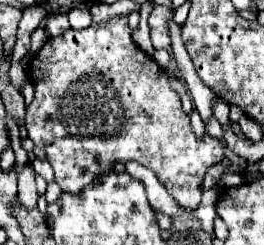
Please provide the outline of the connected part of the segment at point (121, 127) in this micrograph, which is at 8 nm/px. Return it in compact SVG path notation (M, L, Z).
M127 16L91 24L85 30L67 30L57 38L49 38L31 58L29 74L35 86L35 96L33 104L27 108L27 134L35 146L45 150L55 172L55 182L63 192L79 194L85 186L91 186L97 176L113 170L113 162L125 164L133 160L153 170L159 182L181 206L195 208L199 204L205 172L225 158L223 144L209 134L201 140L195 138L189 118L181 110L181 98L169 86L169 76L131 40Z

